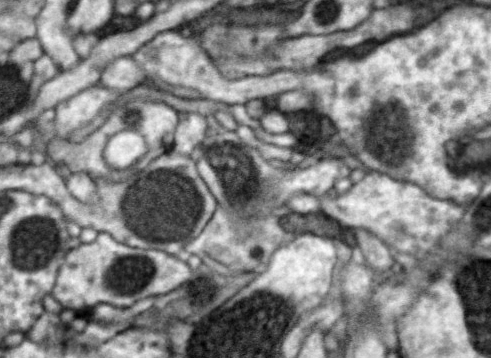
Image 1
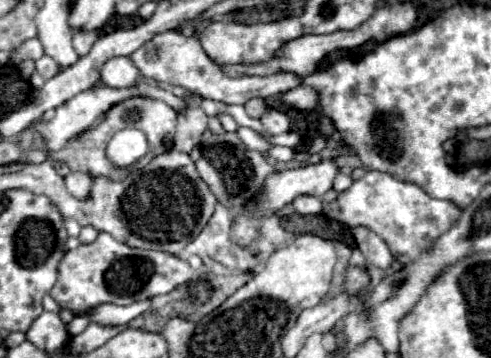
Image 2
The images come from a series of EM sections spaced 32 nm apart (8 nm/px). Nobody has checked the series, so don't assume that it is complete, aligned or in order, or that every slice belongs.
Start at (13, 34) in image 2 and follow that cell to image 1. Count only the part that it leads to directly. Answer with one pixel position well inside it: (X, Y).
(2, 33)

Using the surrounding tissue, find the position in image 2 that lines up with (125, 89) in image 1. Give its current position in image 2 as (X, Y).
(125, 89)

